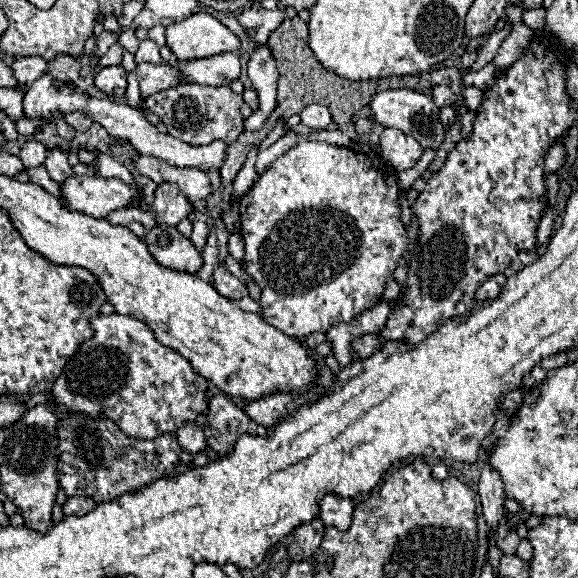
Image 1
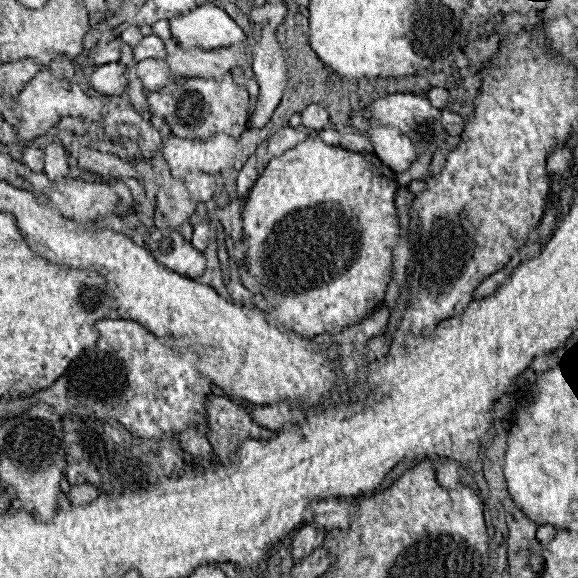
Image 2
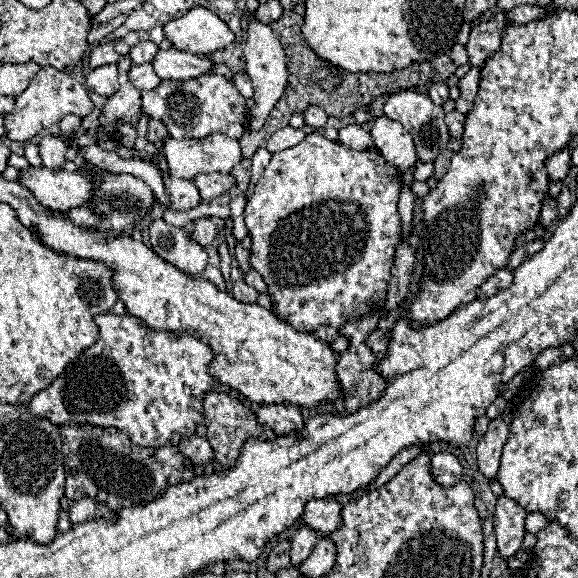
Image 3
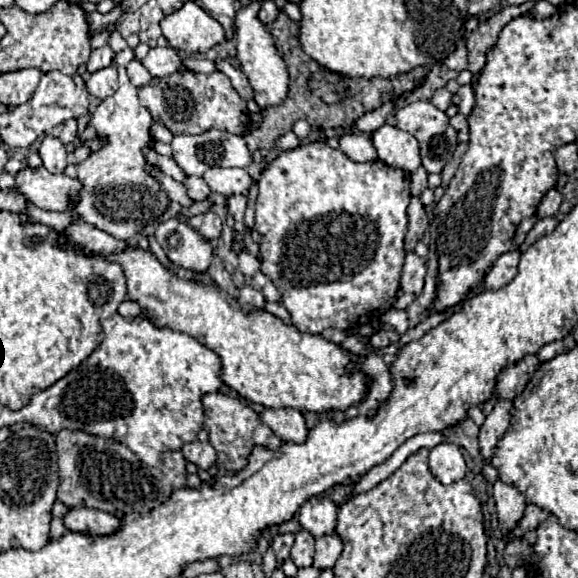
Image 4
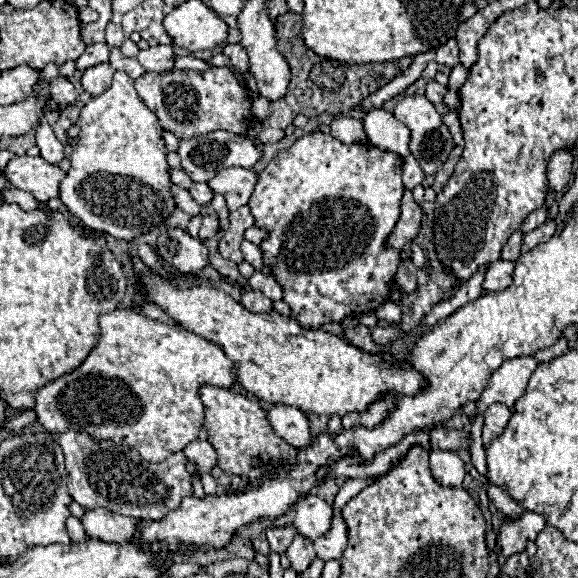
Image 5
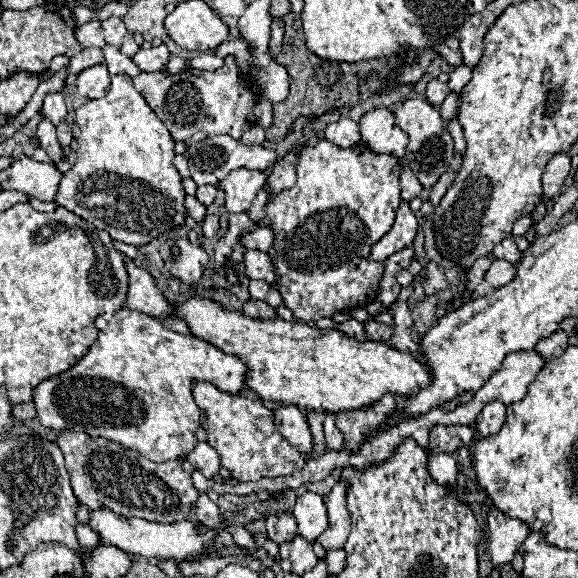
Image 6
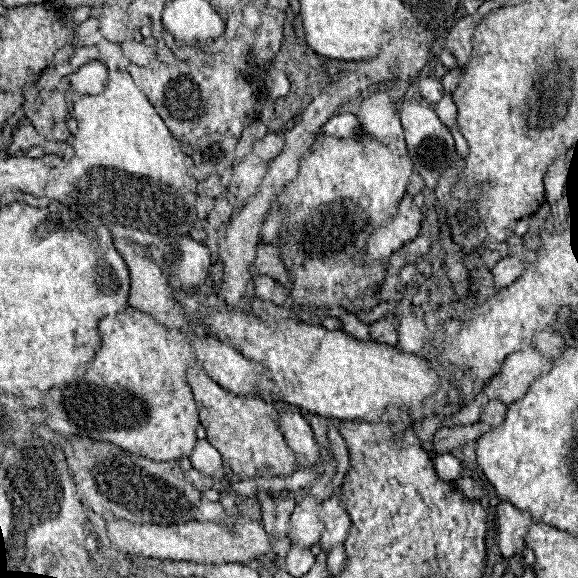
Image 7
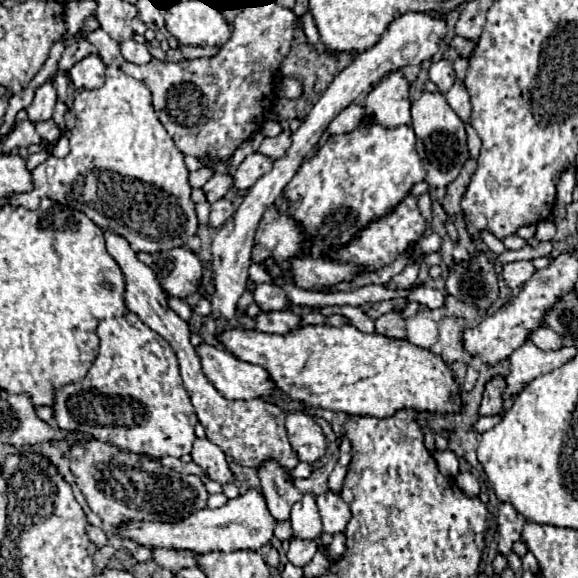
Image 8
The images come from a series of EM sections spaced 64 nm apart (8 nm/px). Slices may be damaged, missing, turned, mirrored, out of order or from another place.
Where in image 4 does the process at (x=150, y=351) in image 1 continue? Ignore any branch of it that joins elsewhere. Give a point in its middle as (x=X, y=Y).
(x=145, y=387)

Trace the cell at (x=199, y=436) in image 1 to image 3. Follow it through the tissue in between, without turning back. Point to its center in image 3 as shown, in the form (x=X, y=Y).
(x=199, y=450)

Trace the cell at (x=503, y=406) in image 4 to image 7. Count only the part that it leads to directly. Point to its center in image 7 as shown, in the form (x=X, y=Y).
(x=494, y=414)

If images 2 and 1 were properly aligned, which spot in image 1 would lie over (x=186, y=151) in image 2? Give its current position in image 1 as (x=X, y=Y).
(x=183, y=151)

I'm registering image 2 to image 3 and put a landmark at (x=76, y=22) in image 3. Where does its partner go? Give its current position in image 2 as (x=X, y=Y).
(x=72, y=21)

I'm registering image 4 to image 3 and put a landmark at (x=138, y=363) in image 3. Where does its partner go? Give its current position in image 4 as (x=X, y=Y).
(x=138, y=367)

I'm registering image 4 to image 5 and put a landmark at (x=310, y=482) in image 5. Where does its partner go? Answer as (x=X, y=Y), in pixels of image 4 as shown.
(x=311, y=482)

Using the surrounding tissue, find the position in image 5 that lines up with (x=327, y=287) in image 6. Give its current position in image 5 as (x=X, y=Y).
(x=333, y=283)

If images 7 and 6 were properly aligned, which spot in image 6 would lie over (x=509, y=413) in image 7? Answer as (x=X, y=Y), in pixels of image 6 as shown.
(x=507, y=414)

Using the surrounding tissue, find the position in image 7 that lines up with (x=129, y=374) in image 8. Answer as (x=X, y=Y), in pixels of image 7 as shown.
(x=131, y=373)

